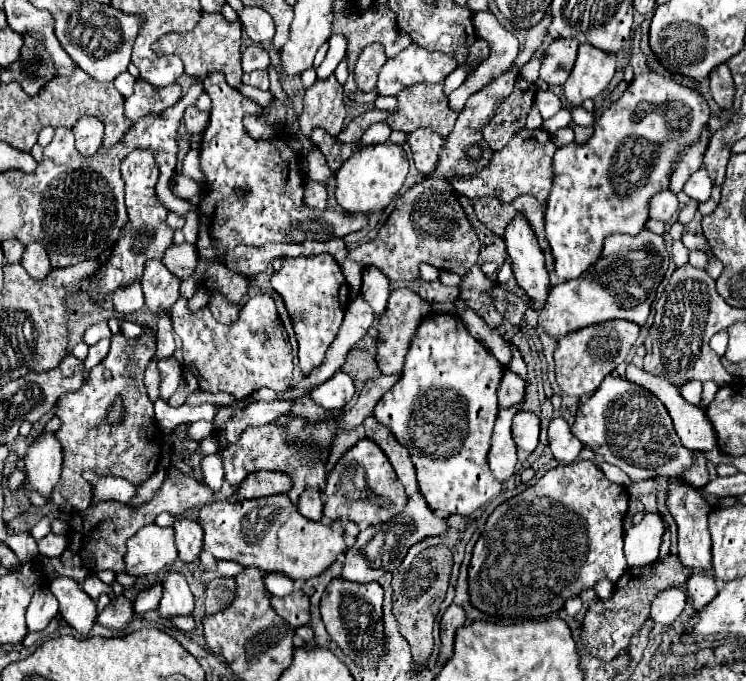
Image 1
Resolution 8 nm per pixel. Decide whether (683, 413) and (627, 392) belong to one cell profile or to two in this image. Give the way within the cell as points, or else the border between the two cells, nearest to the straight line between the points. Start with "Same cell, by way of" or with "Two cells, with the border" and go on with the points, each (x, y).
Two cells, with the border (624, 378), (634, 384), (638, 384), (638, 386), (642, 386), (642, 388), (646, 388), (664, 404), (670, 418), (672, 418), (672, 424), (676, 432)

